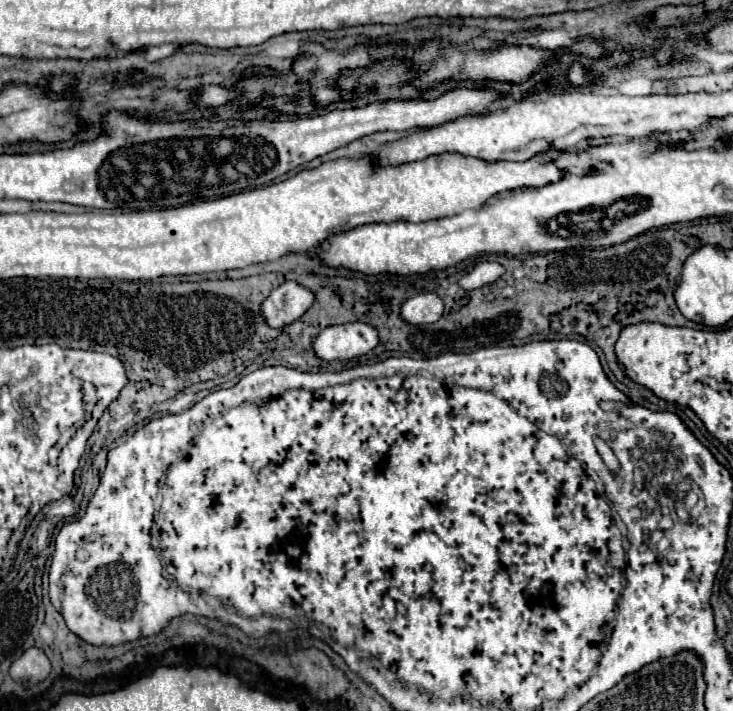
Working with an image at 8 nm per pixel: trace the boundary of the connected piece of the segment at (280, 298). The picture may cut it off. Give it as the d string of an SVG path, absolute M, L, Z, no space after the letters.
M286 280L282 286L270 292L270 296L262 304L262 312L272 328L284 328L302 318L314 304L314 300L316 294L310 288L294 280Z

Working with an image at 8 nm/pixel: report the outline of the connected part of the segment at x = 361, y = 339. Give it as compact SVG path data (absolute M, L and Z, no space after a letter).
M350 322L324 328L314 340L314 352L322 360L352 360L378 346L378 330L366 322Z

